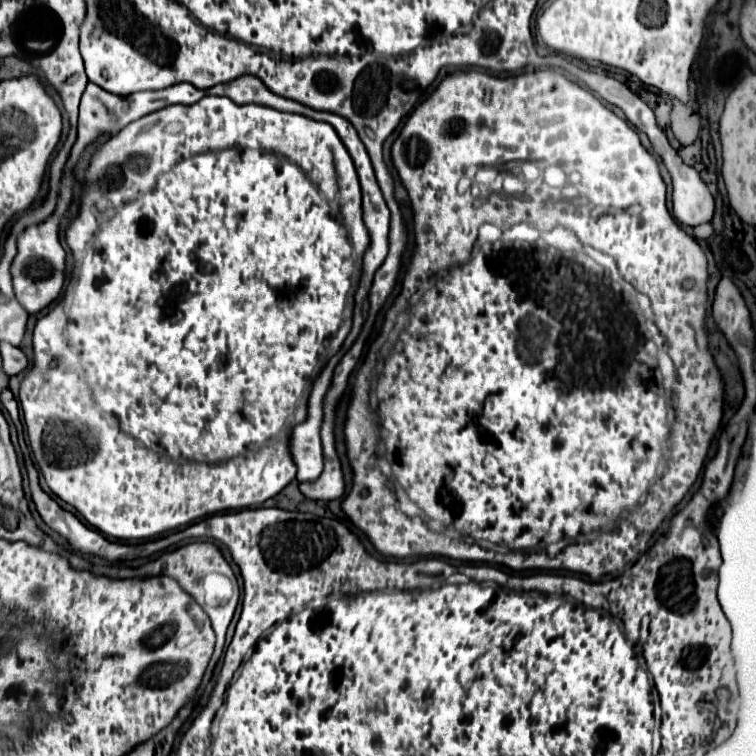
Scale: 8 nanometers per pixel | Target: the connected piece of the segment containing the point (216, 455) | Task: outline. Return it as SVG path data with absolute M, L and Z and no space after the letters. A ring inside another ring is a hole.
M204 97L194 105L170 105L166 109L144 115L138 121L124 127L118 135L110 137L94 153L81 190L80 215L66 229L66 243L74 260L70 282L64 297L48 315L38 319L34 327L34 367L26 373L18 397L24 411L24 421L34 451L34 459L52 493L58 495L62 501L70 503L72 507L76 507L76 511L98 531L114 539L126 541L150 539L220 511L256 507L266 499L274 497L276 493L280 493L296 477L296 465L289 450L290 433L307 417L307 401L296 401L300 399L318 363L318 351L324 351L326 343L330 341L330 347L323 358L331 358L340 350L351 330L354 302L351 302L353 298L348 298L349 302L346 304L346 295L354 296L348 294L350 277L357 275L357 278L360 278L362 255L370 243L368 231L362 221L362 193L358 175L334 127L330 127L328 123L316 123L314 119L308 119L304 115L282 113L272 107L236 105L228 97ZM308 137L322 137L334 151L334 167L340 189L338 203L342 223L346 229L342 227L338 213L330 209L328 201L322 197L318 187L304 175L302 161ZM98 207L108 207L110 211L114 211L114 215L106 219L104 211L100 211ZM346 231L354 247L354 261L350 257L352 247L348 243Z

